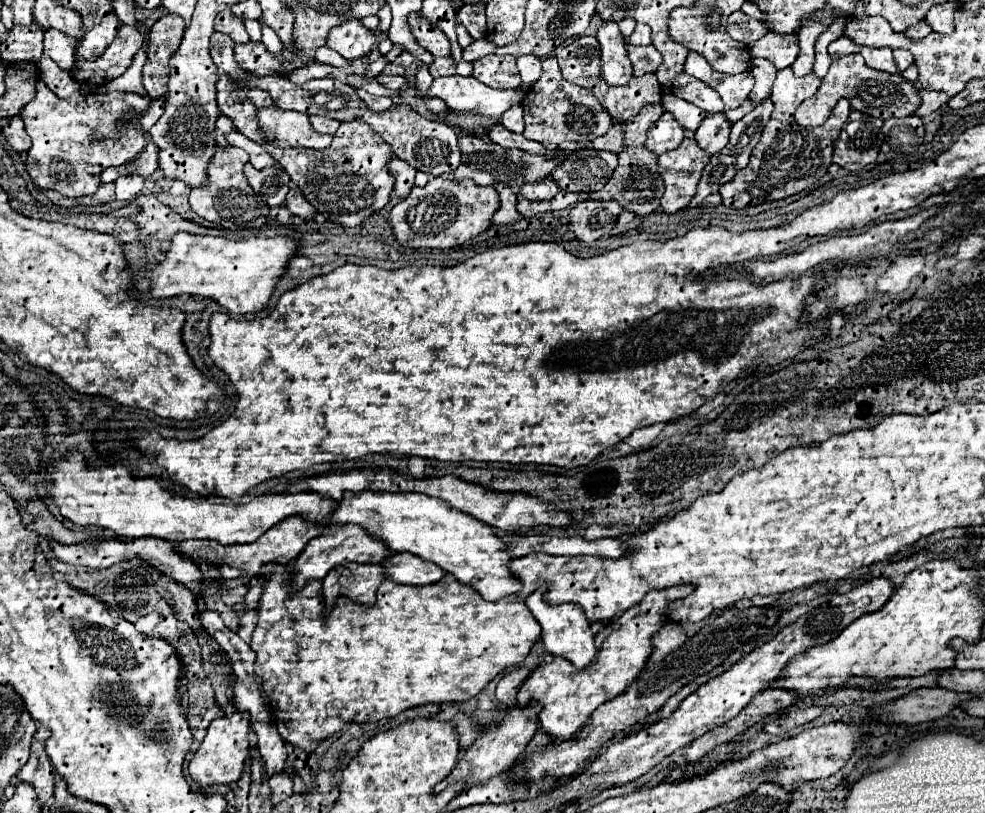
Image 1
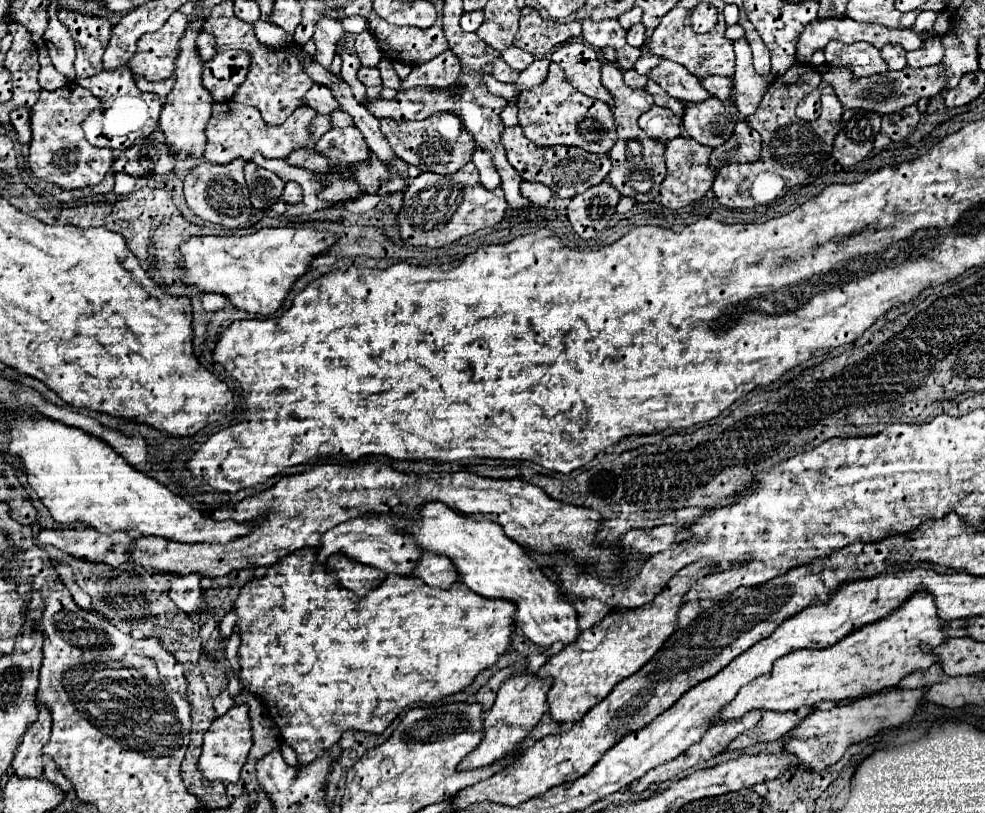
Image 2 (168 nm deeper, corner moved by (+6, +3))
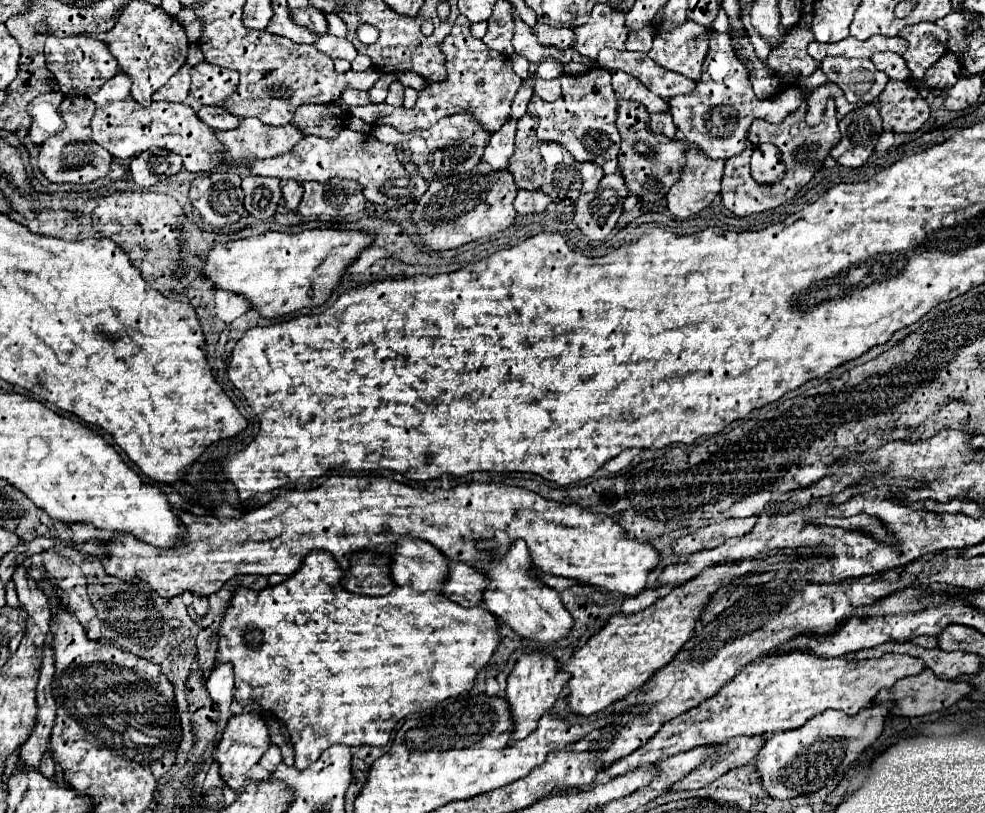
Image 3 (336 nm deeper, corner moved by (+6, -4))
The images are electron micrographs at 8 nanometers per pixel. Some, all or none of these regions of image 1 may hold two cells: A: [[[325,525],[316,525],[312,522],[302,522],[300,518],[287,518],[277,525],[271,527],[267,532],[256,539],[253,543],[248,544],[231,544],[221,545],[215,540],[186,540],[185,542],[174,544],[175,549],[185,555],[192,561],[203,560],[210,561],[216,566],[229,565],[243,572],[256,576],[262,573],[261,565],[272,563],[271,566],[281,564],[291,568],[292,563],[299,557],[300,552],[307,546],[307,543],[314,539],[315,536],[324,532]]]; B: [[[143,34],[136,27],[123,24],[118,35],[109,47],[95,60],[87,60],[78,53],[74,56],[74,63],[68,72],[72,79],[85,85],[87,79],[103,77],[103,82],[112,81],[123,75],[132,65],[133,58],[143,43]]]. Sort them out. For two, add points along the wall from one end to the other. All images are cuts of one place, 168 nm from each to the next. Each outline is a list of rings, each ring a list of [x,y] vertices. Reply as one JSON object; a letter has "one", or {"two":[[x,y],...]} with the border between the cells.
{"A":"one","B":"one"}

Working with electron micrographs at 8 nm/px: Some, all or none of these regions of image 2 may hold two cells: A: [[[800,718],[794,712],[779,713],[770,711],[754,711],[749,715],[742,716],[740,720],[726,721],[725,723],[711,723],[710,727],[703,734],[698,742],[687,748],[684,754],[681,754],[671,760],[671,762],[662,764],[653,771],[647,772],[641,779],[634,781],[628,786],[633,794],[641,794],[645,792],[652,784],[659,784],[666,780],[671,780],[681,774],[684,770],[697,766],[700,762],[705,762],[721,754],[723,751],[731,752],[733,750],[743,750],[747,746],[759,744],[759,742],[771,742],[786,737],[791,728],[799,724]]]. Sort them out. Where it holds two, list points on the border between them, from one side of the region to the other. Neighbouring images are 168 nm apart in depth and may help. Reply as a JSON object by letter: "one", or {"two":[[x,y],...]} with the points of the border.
{"A":{"two":[[762,711],[756,723],[737,735],[726,746],[726,749]]}}

